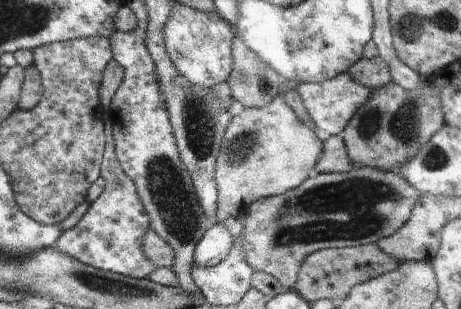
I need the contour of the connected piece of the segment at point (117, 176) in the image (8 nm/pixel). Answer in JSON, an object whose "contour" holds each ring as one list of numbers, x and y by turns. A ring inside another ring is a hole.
{"contour":[[103,111,105,148,101,161,101,176,105,179,102,193,90,203,88,211,76,226,64,230,53,245,59,252,83,264,102,271,133,278,148,278,157,268,143,252,143,237,150,228,149,215,140,201,134,182,121,170,115,156,113,123,109,112]]}

